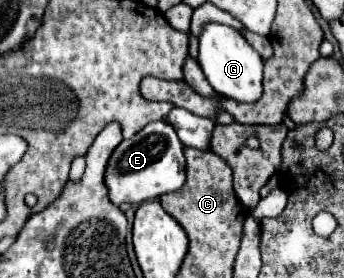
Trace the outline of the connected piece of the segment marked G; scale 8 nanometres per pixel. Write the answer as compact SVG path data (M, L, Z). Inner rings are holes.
M219 23L205 25L199 37L199 65L211 87L233 101L255 103L263 95L263 59L235 29Z

